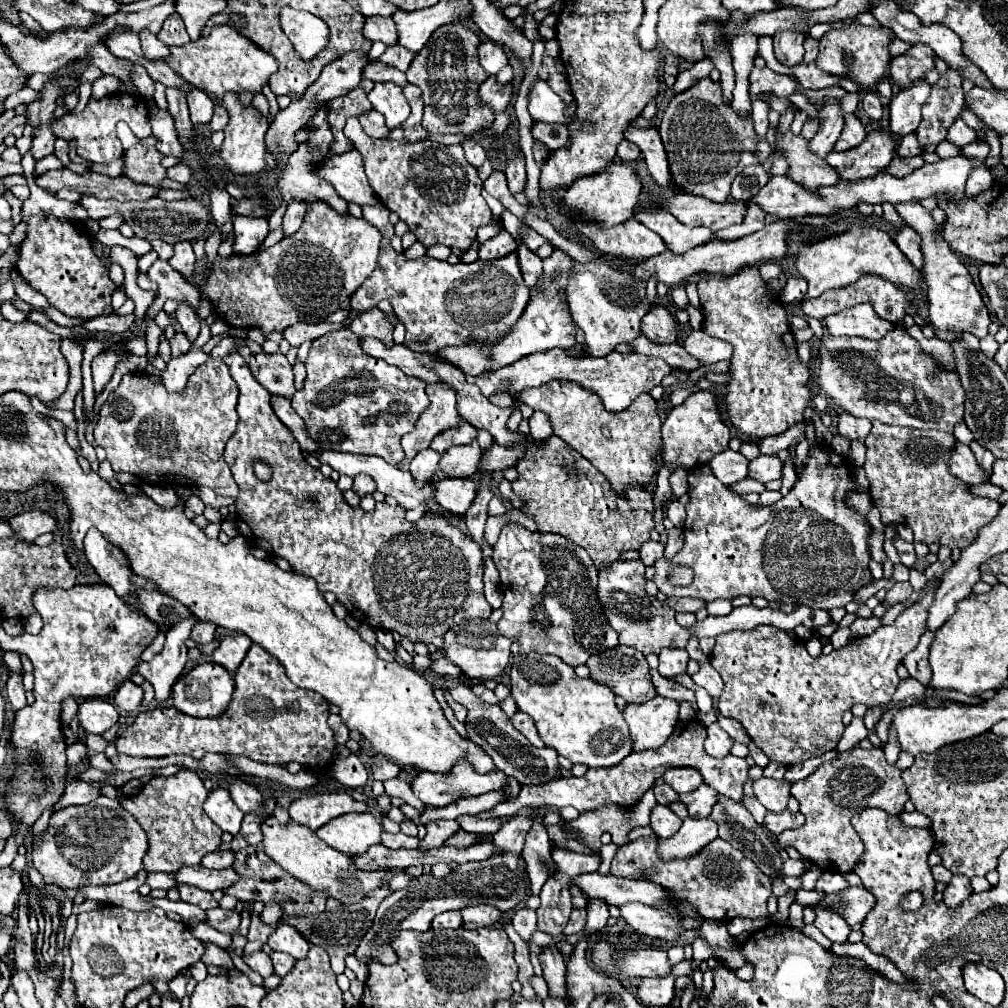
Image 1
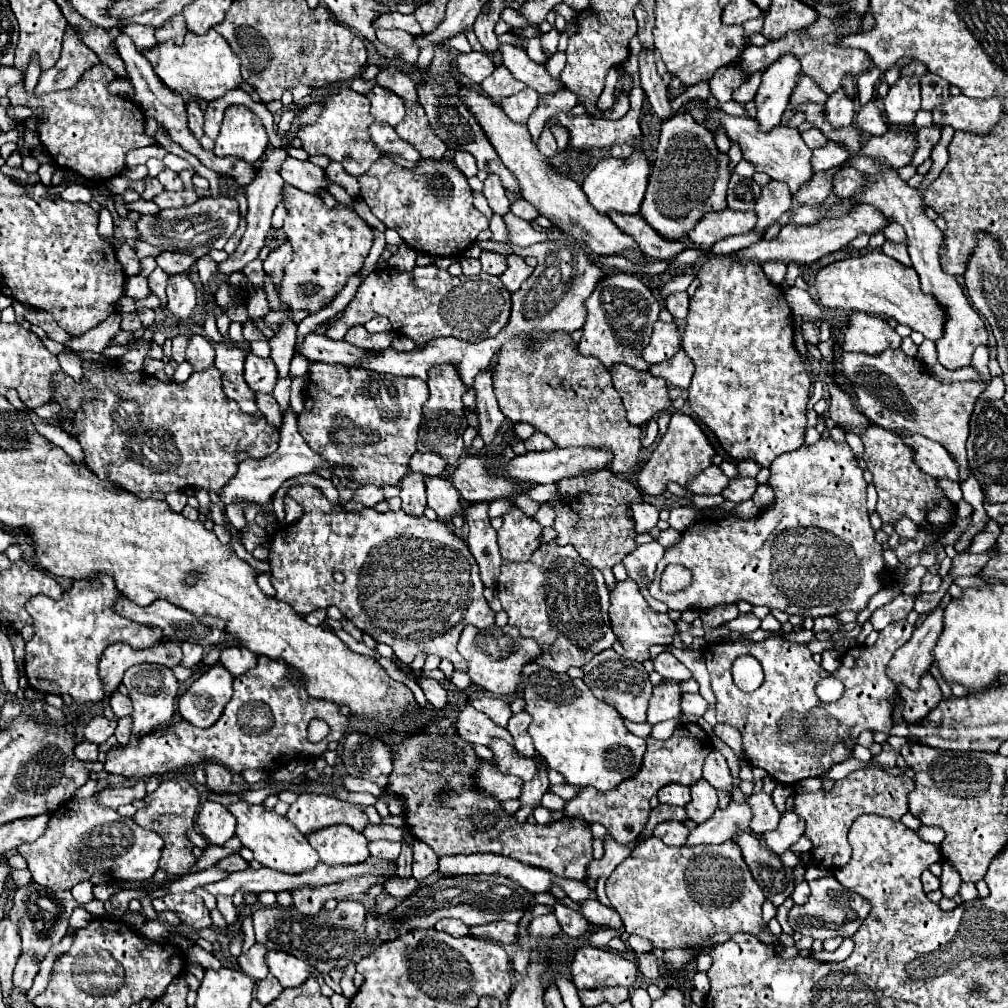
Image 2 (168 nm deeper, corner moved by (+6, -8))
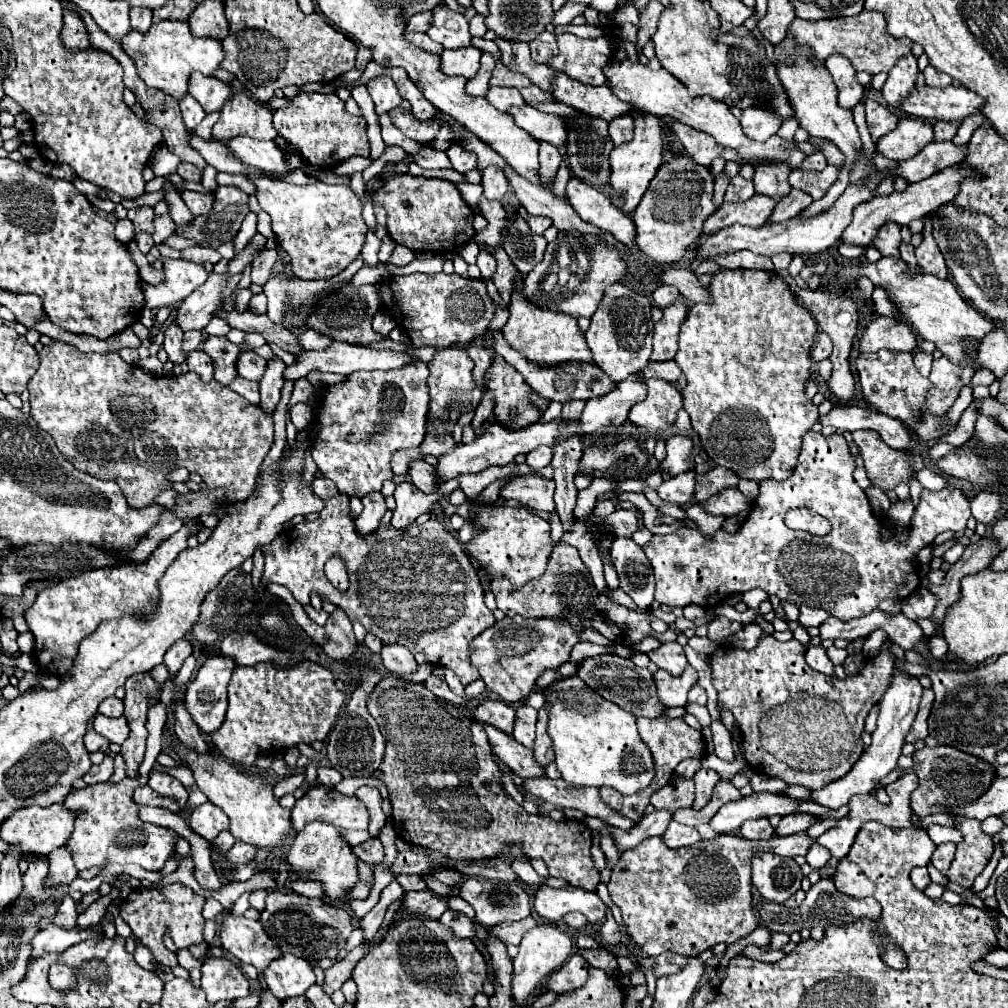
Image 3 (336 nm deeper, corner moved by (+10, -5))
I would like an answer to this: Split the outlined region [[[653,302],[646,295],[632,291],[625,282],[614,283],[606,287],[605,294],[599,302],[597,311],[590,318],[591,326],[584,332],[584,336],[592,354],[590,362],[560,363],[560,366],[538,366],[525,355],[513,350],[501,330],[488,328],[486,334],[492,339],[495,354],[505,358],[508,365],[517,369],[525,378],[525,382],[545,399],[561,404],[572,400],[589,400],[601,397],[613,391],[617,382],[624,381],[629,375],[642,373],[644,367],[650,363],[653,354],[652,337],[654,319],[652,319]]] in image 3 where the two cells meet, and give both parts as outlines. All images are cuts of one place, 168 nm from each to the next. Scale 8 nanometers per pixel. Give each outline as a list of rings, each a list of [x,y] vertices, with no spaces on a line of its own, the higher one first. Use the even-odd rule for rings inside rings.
[[[625,282],[606,287],[597,311],[590,318],[591,326],[584,332],[592,360],[609,375],[613,382],[621,382],[629,375],[642,373],[653,354],[653,302],[646,295],[632,291]]]
[[[490,327],[486,334],[492,339],[492,348],[495,354],[505,358],[506,363],[521,373],[525,382],[534,389],[534,392],[537,392],[539,396],[544,396],[549,402],[556,401],[563,404],[571,399],[589,400],[613,391],[617,385],[617,382],[613,382],[613,379],[610,379],[609,375],[605,374],[605,371],[602,371],[601,367],[597,366],[593,360],[590,362],[560,363],[560,366],[538,366],[536,363],[530,362],[530,359],[526,359],[525,355],[518,354],[517,350],[513,350],[509,343],[505,342],[501,330],[492,330]]]

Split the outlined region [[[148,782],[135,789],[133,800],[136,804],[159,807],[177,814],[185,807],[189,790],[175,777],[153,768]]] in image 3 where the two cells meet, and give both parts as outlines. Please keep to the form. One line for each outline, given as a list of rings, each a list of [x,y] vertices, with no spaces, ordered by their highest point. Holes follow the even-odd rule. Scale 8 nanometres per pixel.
[[[152,769],[149,773],[149,783],[148,787],[154,789],[157,794],[161,796],[167,796],[167,798],[172,798],[176,800],[177,804],[182,808],[185,807],[187,803],[187,798],[189,798],[189,790],[181,784],[175,777],[160,771],[159,769]]]
[[[148,785],[137,787],[133,793],[133,800],[135,800],[138,805],[159,807],[177,814],[183,809],[177,804],[176,800],[157,794],[156,791],[148,787]]]

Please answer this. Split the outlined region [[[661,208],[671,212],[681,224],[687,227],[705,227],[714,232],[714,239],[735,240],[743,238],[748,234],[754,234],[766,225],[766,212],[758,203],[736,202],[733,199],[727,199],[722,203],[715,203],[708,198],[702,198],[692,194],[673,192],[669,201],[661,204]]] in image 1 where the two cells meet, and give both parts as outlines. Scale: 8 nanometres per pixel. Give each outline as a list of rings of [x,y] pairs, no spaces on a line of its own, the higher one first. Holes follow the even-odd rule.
[[[673,192],[669,201],[661,204],[661,208],[671,212],[687,227],[705,227],[711,232],[718,232],[743,222],[747,204],[733,199],[715,203],[708,198]]]
[[[758,203],[747,204],[746,218],[739,225],[729,226],[718,232],[714,232],[714,239],[719,240],[735,240],[743,238],[748,234],[754,234],[758,230],[761,230],[766,225],[766,212],[762,210],[762,207]]]

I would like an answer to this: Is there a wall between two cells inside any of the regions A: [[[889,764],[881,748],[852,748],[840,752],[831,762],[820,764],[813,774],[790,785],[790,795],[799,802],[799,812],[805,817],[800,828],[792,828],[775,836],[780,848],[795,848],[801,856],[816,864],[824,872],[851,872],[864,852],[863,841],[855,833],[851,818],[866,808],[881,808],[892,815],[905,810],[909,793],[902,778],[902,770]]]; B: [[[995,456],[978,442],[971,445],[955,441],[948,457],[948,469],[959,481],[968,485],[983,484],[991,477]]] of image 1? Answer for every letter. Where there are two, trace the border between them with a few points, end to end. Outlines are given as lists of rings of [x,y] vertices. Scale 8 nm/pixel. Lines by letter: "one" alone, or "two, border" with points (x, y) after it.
A: one
B: two, border (970, 445), (969, 447), (975, 461), (987, 479)

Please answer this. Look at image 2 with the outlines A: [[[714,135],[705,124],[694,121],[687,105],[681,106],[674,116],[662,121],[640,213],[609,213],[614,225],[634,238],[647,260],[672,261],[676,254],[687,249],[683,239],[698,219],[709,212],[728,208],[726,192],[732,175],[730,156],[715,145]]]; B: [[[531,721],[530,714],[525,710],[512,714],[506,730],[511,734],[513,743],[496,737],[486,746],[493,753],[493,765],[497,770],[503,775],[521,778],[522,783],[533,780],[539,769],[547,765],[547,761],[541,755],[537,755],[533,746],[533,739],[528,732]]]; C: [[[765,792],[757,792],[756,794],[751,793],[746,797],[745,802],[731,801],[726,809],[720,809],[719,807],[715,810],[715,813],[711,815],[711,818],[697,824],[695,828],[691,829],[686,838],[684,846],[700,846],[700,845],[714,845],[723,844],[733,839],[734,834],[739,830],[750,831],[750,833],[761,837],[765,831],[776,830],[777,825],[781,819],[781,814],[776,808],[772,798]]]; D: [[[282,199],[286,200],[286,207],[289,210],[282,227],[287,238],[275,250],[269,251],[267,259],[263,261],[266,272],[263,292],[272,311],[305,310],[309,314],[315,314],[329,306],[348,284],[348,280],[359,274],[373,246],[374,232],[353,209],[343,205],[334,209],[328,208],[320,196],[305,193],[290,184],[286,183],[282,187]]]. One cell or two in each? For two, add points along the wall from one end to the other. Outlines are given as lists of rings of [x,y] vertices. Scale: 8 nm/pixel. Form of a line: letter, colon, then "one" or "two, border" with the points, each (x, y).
A: two, border (640, 212), (640, 215), (662, 236), (669, 240), (682, 239)
B: two, border (511, 744), (526, 756), (538, 755)
C: two, border (746, 800), (746, 804), (752, 814), (748, 826), (750, 830)
D: two, border (288, 237), (292, 252), (288, 263), (282, 270), (280, 281), (275, 282), (265, 273)

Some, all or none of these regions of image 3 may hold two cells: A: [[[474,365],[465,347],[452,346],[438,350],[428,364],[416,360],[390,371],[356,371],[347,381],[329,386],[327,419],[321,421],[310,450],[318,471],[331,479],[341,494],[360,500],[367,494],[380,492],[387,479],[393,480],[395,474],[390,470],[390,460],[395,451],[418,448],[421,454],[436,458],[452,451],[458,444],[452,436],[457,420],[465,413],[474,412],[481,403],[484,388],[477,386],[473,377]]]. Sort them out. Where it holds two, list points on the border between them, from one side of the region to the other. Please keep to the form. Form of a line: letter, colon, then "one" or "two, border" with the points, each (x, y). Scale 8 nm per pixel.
A: two, border (428, 364), (429, 373), (426, 380), (429, 396), (427, 421), (425, 434), (418, 447)

